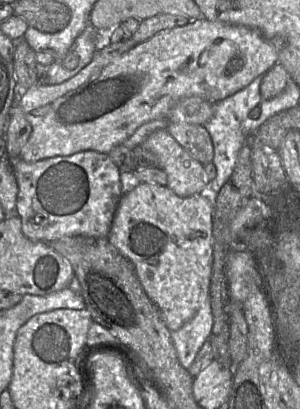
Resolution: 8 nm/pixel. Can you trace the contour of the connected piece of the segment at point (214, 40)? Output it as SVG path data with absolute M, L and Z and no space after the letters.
M206 18L191 19L184 26L162 30L121 55L109 55L97 48L91 62L67 81L56 85L46 85L39 82L37 85L16 94L16 103L22 108L32 128L31 135L22 148L19 157L27 163L34 163L55 156L70 156L81 151L89 150L108 154L108 152L130 137L144 123L152 120L168 119L170 110L179 100L198 96L211 102L221 101L246 87L256 77L263 76L276 63L278 63L277 47L258 31L246 26L210 21Z

